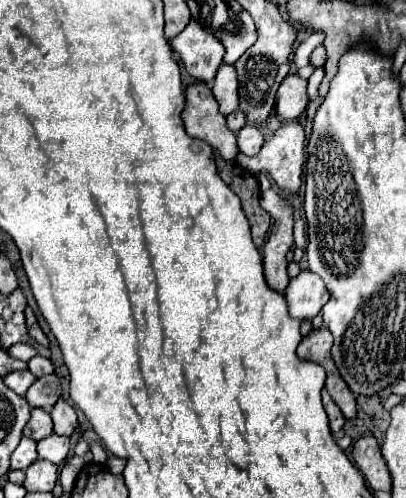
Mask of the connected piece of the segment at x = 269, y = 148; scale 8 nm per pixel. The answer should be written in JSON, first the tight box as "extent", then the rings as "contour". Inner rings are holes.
{"extent":[238,121,306,193],"contour":[[[288,121],[264,143],[264,147],[260,149],[258,155],[246,157],[240,153],[238,165],[244,167],[252,175],[258,175],[260,171],[268,171],[280,189],[284,189],[288,193],[296,193],[300,189],[300,183],[302,183],[302,169],[304,169],[304,161],[306,161],[304,141],[306,141],[304,127],[298,121]]]}

